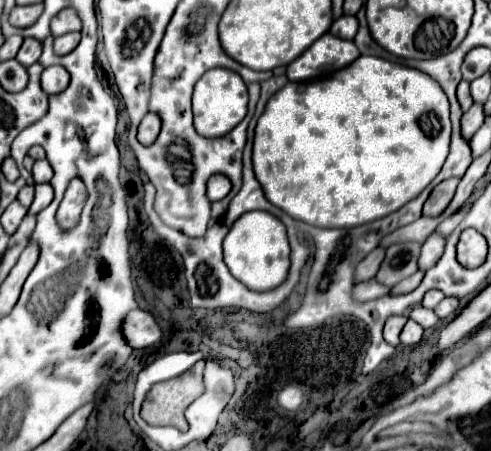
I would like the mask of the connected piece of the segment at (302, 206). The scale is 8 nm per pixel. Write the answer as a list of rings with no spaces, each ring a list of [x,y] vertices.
[[[360,56],[356,62],[346,66],[344,70],[336,70],[332,76],[322,78],[322,80],[312,80],[312,82],[288,82],[284,88],[280,88],[266,104],[264,114],[260,116],[256,124],[256,138],[254,138],[254,174],[258,182],[262,184],[262,190],[266,198],[274,204],[280,206],[284,212],[288,212],[294,220],[302,220],[312,226],[320,228],[354,228],[364,222],[380,220],[398,208],[402,208],[406,202],[416,198],[418,192],[422,192],[434,176],[440,172],[446,156],[448,156],[448,146],[450,146],[450,110],[448,110],[448,98],[444,90],[440,90],[440,84],[432,80],[428,74],[408,68],[378,56]]]

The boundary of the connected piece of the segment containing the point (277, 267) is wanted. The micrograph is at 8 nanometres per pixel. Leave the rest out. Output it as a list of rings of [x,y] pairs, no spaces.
[[[246,212],[230,228],[224,240],[224,262],[238,282],[248,290],[266,292],[278,288],[290,270],[290,244],[286,238],[284,224],[270,212]]]

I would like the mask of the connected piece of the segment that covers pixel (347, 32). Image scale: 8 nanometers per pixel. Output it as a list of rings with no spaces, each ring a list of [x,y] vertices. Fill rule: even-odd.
[[[340,16],[338,20],[334,20],[330,34],[338,36],[338,38],[346,38],[352,40],[358,32],[358,18],[356,16]]]

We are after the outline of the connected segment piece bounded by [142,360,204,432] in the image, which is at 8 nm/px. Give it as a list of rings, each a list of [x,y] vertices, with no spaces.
[[[204,360],[172,380],[154,384],[142,404],[142,418],[152,426],[174,426],[186,432],[188,422],[184,410],[204,392],[202,372]]]

